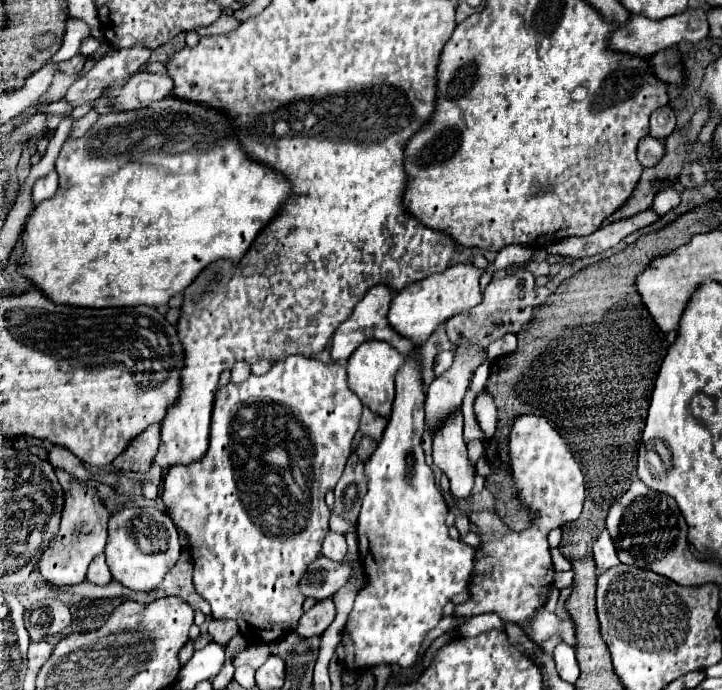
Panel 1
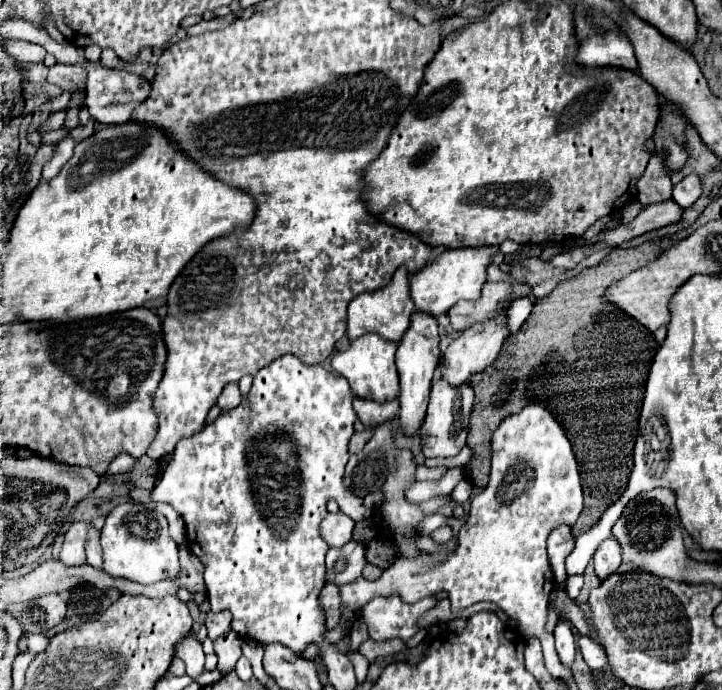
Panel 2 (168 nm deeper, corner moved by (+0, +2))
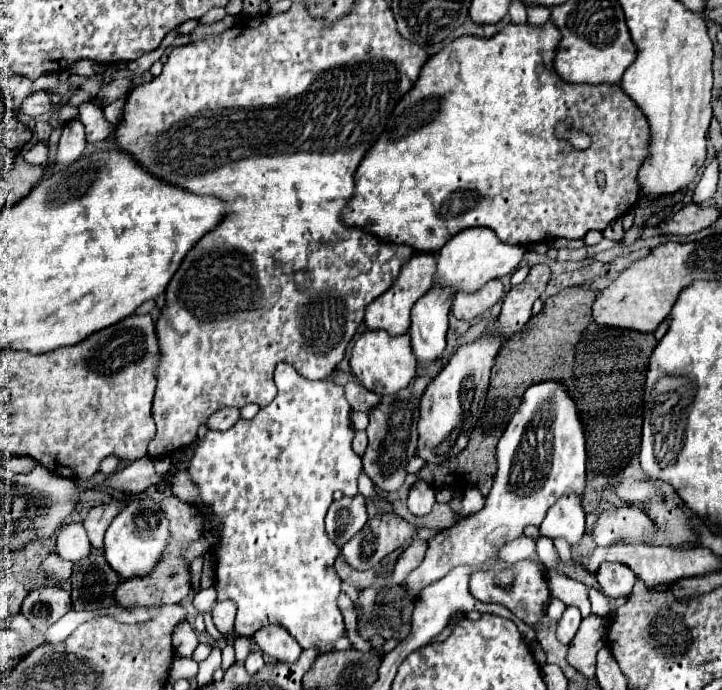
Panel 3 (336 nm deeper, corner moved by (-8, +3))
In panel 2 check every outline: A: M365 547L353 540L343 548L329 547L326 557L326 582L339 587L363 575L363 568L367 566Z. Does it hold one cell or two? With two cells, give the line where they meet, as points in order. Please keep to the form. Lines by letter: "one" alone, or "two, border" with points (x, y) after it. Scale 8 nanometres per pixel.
A: one

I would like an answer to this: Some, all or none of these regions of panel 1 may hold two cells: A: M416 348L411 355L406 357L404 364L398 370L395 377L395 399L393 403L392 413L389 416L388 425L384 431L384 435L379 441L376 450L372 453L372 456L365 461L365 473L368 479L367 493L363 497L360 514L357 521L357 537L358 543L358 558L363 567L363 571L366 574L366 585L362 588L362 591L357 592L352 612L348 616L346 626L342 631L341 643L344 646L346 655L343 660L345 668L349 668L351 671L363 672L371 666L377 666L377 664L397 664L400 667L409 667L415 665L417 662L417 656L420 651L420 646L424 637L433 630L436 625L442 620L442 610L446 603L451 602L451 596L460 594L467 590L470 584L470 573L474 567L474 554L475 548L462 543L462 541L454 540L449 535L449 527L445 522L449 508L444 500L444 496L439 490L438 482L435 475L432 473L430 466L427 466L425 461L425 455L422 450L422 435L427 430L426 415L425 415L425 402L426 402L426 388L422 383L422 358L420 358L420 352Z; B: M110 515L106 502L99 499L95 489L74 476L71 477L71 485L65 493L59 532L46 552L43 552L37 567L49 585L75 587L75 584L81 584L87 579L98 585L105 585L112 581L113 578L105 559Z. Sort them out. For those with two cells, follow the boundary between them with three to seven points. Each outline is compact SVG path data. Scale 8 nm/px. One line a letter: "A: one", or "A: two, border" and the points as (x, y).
A: one
B: two, border (104, 553), (99, 553), (88, 564), (87, 578)

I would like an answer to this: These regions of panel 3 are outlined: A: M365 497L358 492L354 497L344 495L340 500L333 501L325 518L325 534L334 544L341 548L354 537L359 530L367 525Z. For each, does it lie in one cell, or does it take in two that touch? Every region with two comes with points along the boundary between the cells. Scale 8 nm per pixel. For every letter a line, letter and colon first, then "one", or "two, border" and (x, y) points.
A: one

